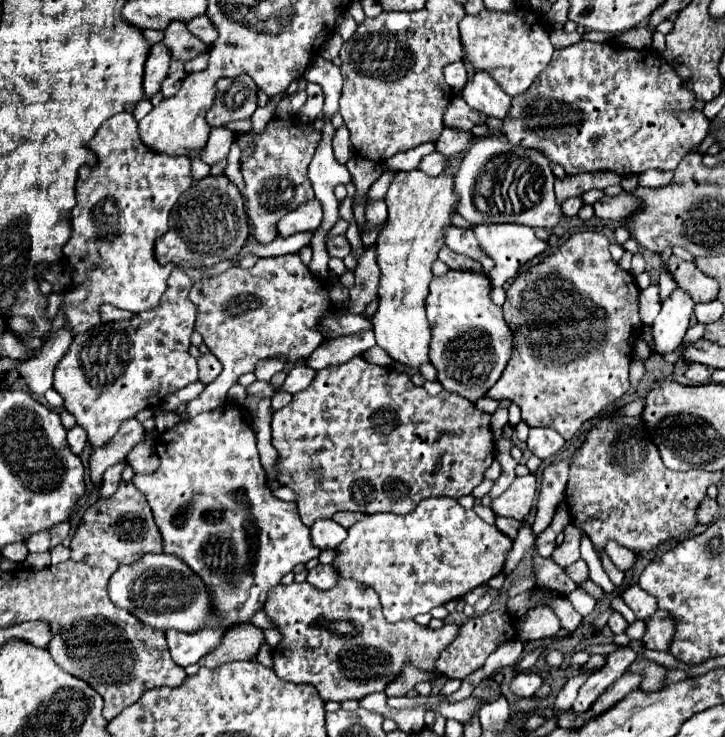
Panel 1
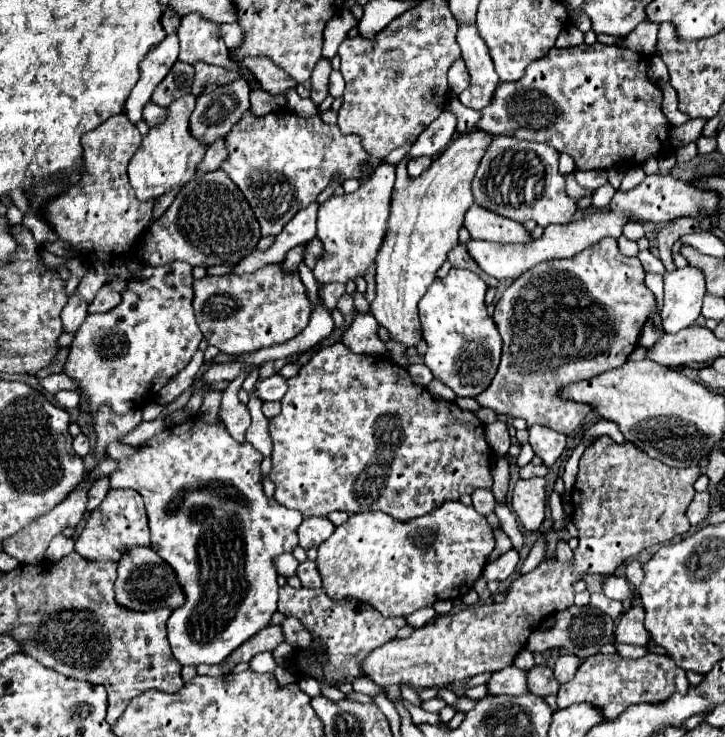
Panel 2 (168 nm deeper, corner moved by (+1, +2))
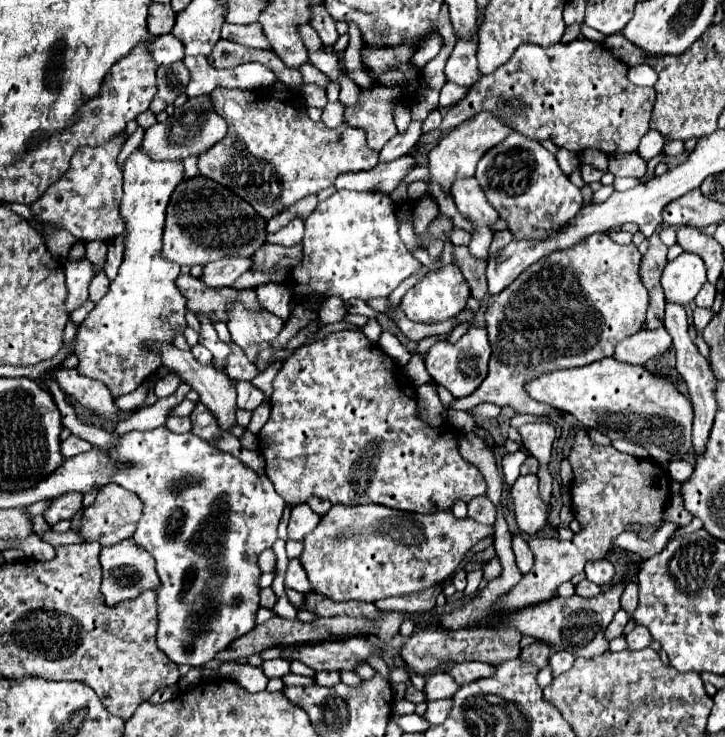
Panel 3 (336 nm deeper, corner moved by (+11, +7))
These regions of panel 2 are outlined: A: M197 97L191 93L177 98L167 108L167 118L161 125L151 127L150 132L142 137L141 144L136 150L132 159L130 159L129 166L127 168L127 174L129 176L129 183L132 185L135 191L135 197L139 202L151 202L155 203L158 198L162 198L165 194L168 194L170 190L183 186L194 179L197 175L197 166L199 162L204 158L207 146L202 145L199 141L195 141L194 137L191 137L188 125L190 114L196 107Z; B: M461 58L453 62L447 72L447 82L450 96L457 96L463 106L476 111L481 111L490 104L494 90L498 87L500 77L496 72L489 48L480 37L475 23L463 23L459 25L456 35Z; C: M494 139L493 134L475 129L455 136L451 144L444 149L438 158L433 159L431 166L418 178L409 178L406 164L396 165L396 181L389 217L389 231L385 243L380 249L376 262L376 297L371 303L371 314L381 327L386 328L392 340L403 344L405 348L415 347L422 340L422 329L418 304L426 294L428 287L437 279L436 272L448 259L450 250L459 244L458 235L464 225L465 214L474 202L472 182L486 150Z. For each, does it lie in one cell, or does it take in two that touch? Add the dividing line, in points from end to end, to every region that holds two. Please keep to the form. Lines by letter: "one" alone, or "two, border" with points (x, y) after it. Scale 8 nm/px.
A: one
B: two, border (461, 56), (469, 73), (470, 80), (469, 84), (458, 96)
C: one

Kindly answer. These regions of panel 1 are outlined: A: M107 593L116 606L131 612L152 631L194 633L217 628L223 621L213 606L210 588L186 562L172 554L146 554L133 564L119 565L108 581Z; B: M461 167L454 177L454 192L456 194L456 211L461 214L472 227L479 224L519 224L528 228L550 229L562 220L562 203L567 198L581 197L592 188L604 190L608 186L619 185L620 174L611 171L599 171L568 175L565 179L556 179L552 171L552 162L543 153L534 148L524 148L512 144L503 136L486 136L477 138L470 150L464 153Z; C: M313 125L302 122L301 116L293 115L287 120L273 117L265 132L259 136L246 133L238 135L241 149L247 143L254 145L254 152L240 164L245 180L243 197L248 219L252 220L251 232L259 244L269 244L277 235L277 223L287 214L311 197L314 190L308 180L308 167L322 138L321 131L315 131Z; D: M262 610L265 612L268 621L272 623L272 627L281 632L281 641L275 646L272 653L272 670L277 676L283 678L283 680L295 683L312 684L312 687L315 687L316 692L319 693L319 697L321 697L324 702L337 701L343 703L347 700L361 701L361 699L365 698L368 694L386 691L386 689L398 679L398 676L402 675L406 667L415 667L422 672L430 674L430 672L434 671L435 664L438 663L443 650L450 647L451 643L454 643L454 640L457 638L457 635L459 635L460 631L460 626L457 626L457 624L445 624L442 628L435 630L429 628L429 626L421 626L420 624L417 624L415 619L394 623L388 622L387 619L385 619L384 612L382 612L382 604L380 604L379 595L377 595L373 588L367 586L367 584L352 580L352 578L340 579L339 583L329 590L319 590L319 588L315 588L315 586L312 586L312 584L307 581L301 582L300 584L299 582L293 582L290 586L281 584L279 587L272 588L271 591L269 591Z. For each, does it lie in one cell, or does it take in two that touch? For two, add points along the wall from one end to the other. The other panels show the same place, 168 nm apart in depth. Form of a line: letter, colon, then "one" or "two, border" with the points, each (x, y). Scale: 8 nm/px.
A: one
B: two, border (556, 179), (553, 182), (554, 198), (561, 205)
C: one
D: one

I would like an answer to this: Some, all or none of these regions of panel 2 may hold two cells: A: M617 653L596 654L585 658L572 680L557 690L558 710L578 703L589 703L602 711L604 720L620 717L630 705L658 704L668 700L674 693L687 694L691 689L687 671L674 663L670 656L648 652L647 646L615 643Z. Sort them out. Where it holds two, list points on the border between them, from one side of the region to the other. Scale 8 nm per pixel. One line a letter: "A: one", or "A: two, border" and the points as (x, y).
A: two, border (617, 653), (624, 657), (632, 658), (648, 653)

